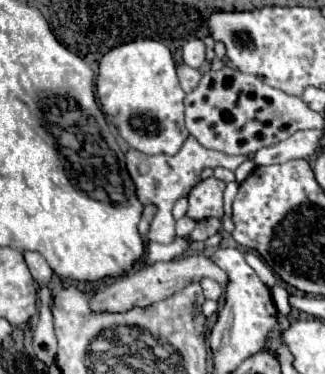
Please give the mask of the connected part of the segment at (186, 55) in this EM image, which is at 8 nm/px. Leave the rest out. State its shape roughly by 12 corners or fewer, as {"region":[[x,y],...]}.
{"region":[[187,41],[183,61],[199,69],[205,63],[205,43]]}

